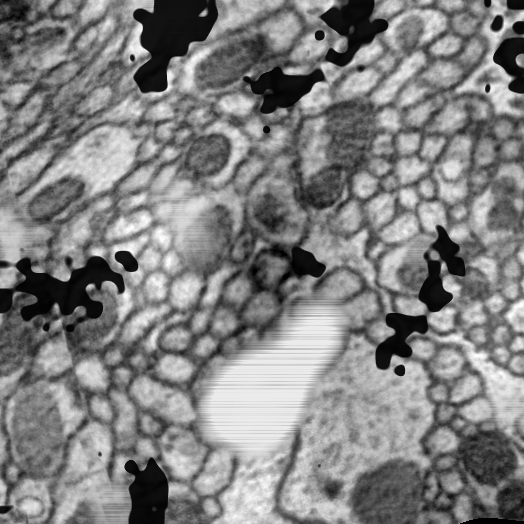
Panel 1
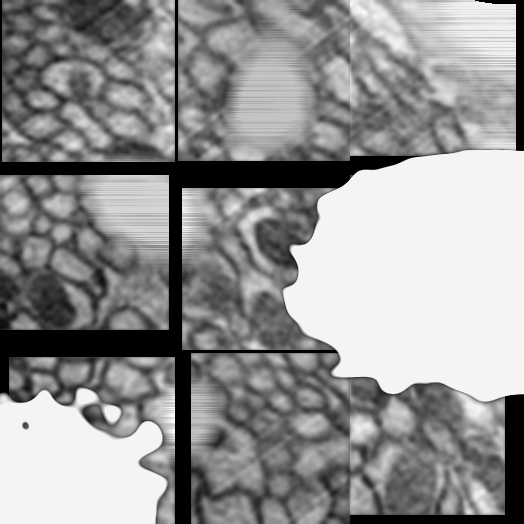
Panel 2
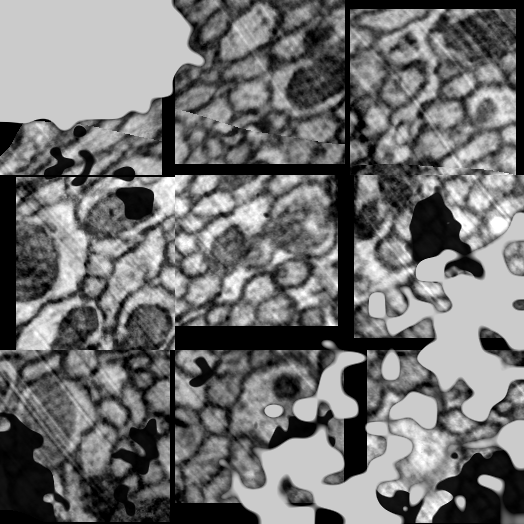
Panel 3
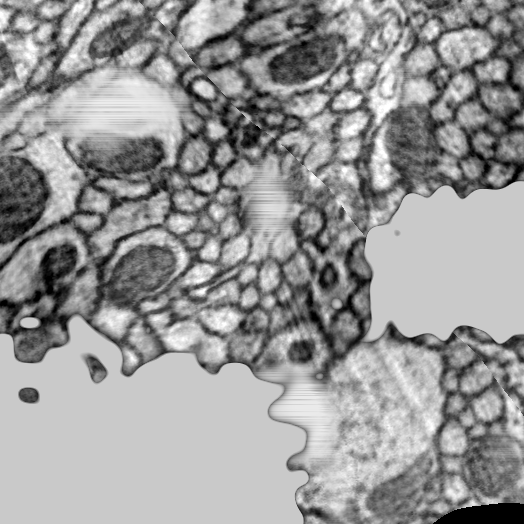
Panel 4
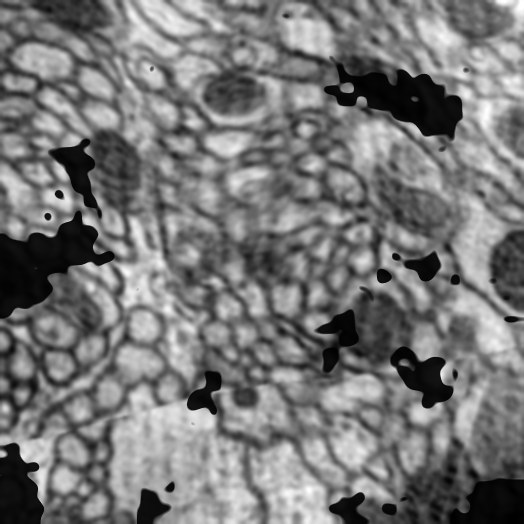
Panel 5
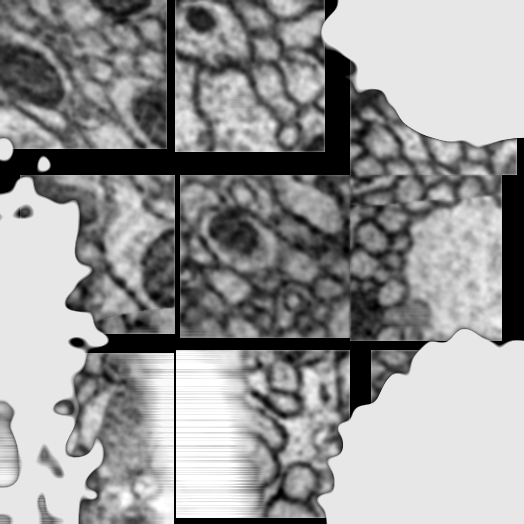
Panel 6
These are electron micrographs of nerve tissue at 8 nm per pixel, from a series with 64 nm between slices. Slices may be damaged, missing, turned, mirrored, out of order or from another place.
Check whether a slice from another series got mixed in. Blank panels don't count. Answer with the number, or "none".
none

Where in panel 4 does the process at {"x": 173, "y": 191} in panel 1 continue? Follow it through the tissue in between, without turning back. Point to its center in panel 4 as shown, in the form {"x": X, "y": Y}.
{"x": 241, "y": 173}

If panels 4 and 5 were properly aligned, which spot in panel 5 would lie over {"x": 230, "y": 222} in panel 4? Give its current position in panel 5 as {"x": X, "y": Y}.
{"x": 303, "y": 268}

